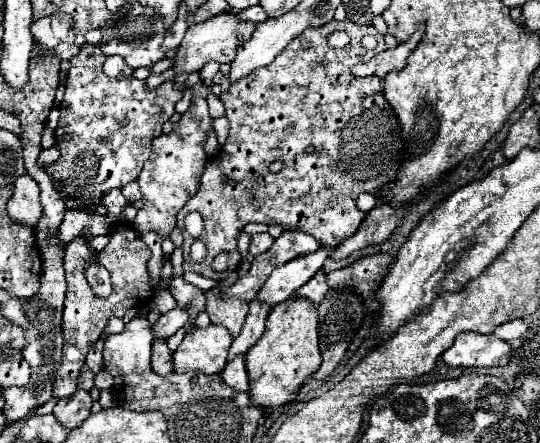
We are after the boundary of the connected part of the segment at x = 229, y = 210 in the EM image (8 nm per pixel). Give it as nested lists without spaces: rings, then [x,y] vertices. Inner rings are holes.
[[[348,19],[342,23],[330,21],[324,27],[306,29],[270,65],[254,69],[254,73],[242,77],[242,81],[236,81],[228,87],[228,91],[220,93],[230,121],[230,135],[222,145],[220,157],[216,153],[206,163],[198,193],[178,213],[178,227],[184,235],[184,271],[218,279],[212,269],[214,257],[220,253],[234,255],[234,239],[248,223],[268,223],[304,231],[320,245],[328,245],[332,249],[356,233],[364,219],[364,213],[356,207],[356,195],[360,193],[360,187],[356,185],[362,185],[362,193],[368,191],[372,195],[380,195],[380,187],[394,181],[404,153],[398,121],[382,93],[382,79],[362,79],[350,73],[350,67],[370,61],[384,49],[384,37],[374,27],[360,27]],[[340,29],[348,31],[350,43],[344,49],[332,49],[326,43],[326,37]],[[302,41],[310,41],[310,49],[304,49]],[[276,159],[284,159],[284,169],[280,173],[270,173],[268,165]],[[190,211],[198,211],[204,219],[204,231],[198,239],[206,245],[208,255],[202,263],[190,263],[190,245],[194,237],[184,229],[184,217]]]

